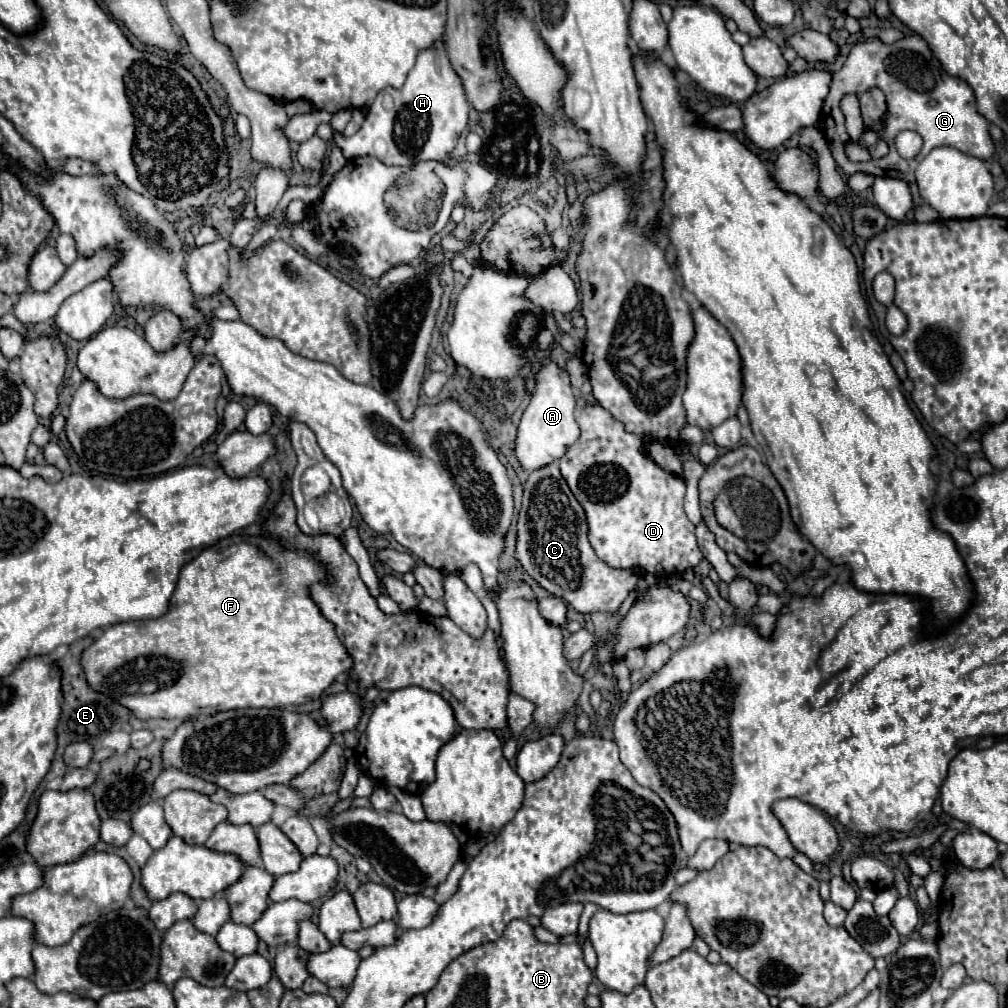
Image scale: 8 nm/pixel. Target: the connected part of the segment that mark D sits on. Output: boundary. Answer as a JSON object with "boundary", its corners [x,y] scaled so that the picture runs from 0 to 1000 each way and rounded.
{"boundary":[[[582,402],[576,406],[572,420],[576,432],[555,455],[555,463],[564,485],[580,505],[584,519],[584,539],[592,553],[604,563],[636,564],[634,568],[646,568],[650,572],[674,570],[682,564],[689,564],[697,551],[689,539],[689,521],[678,507],[680,477],[648,459],[638,445],[638,434],[622,430],[614,418],[606,418],[606,412],[596,402]]]}

